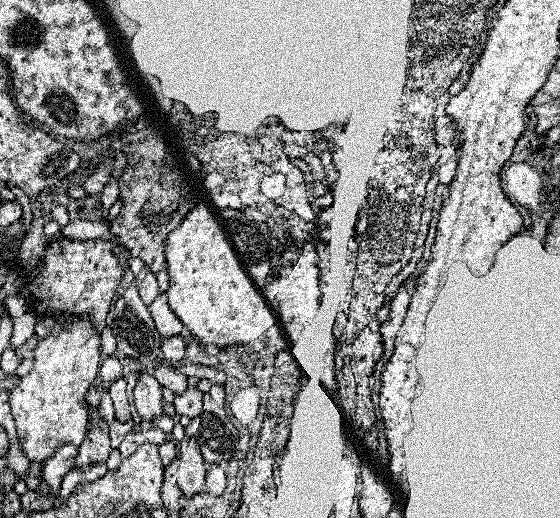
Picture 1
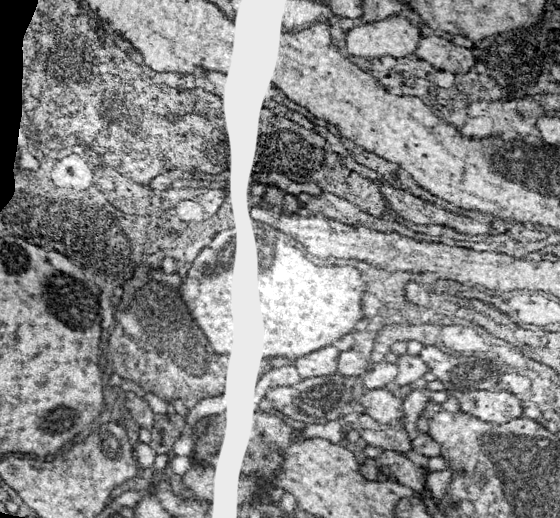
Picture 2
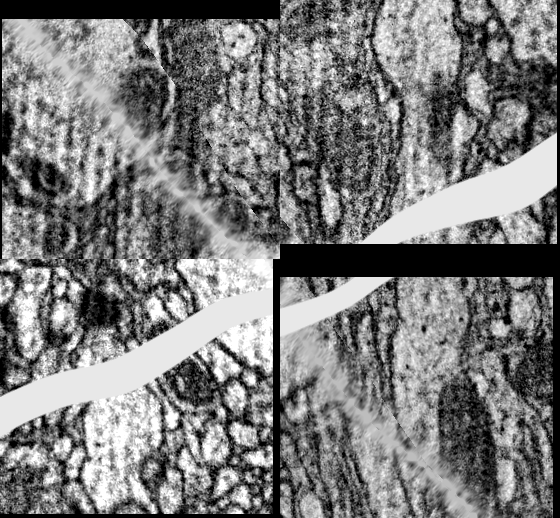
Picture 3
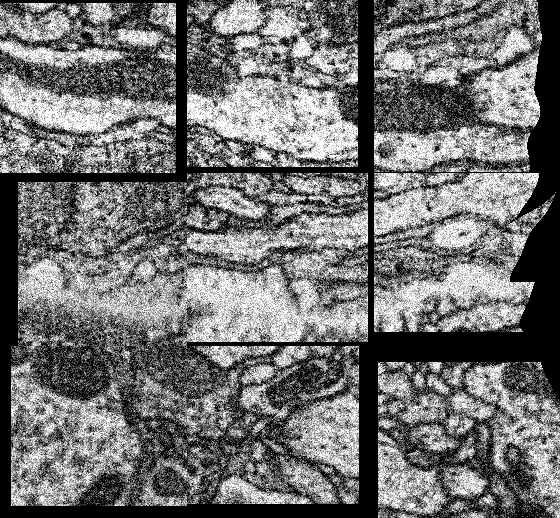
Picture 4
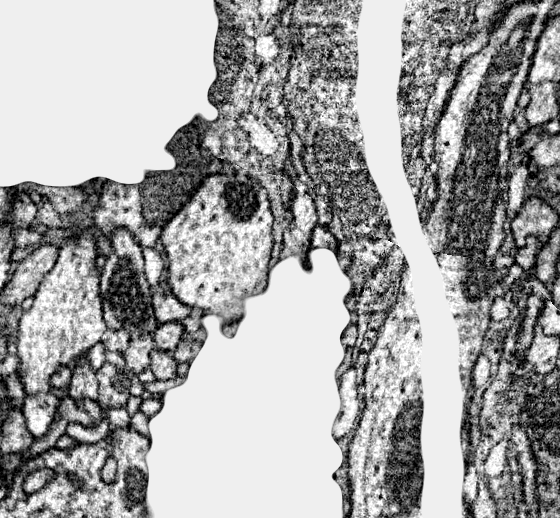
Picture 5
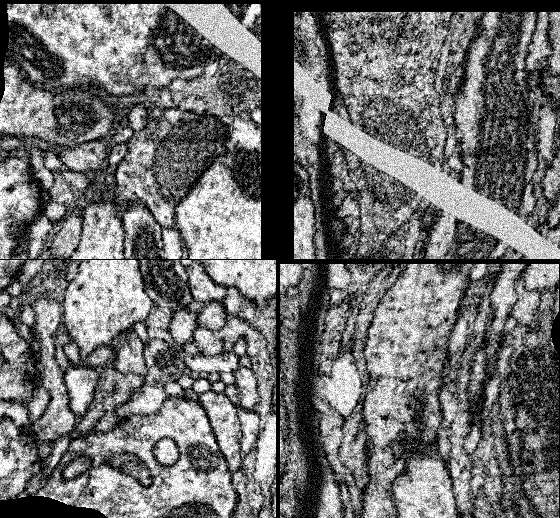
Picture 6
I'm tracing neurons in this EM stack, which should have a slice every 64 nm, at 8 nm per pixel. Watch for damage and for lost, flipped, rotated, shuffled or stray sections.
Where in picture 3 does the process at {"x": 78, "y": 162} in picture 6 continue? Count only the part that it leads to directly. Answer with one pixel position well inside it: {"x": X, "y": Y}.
{"x": 93, "y": 253}

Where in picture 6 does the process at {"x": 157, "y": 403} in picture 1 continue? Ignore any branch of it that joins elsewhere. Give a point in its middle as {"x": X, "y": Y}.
{"x": 183, "y": 324}

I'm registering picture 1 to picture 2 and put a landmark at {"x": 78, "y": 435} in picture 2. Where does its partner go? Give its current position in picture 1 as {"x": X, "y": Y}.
{"x": 52, "y": 126}

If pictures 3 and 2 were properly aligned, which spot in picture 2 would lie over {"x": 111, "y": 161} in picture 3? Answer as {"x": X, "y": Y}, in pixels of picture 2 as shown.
{"x": 79, "y": 358}

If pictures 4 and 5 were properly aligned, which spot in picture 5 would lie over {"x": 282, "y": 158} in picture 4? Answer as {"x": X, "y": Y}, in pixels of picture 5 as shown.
{"x": 372, "y": 338}

